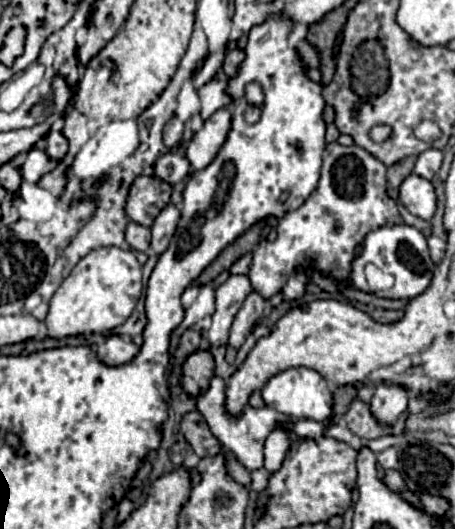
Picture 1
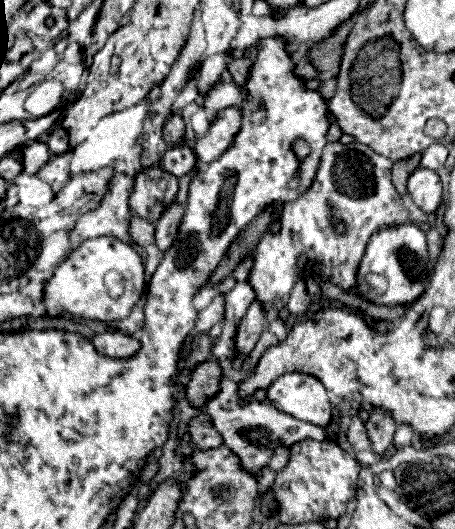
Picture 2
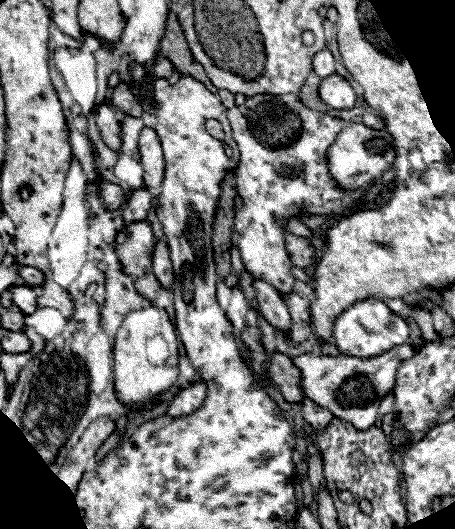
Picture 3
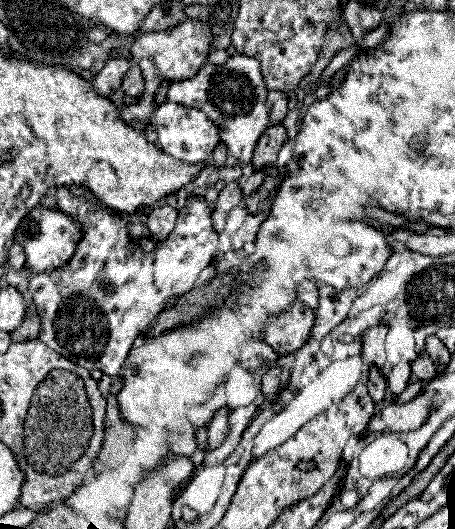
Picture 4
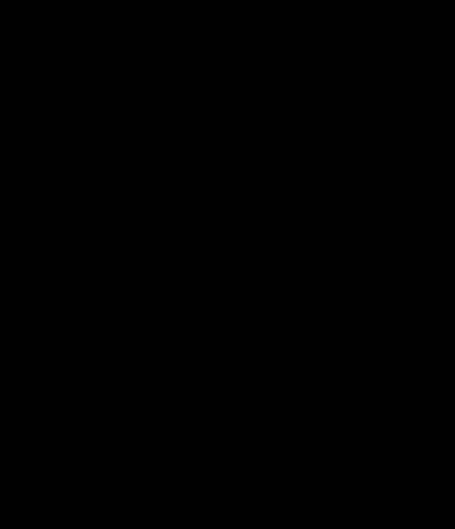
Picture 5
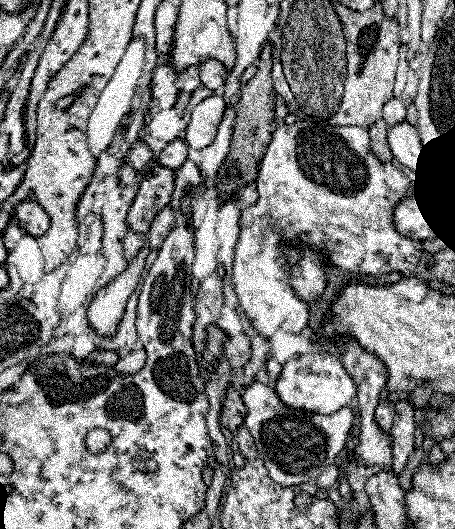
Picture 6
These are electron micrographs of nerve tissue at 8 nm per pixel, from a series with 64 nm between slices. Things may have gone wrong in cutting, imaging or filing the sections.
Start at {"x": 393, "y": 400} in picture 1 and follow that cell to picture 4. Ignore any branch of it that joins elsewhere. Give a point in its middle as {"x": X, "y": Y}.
{"x": 107, "y": 80}

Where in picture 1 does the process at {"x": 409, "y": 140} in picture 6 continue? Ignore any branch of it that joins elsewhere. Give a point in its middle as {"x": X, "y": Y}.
{"x": 418, "y": 194}

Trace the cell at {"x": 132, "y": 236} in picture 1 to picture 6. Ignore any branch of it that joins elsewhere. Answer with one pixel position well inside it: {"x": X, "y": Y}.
{"x": 134, "y": 243}

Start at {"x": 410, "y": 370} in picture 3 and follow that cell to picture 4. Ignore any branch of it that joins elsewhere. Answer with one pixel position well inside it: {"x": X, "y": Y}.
{"x": 175, "y": 54}

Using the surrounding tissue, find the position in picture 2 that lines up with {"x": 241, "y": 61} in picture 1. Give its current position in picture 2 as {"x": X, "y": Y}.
{"x": 245, "y": 65}

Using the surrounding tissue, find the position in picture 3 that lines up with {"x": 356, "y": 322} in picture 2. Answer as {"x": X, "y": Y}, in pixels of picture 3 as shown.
{"x": 358, "y": 218}

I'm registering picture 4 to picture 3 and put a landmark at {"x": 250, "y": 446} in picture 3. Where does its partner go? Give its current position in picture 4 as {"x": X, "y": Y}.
{"x": 345, "y": 138}

